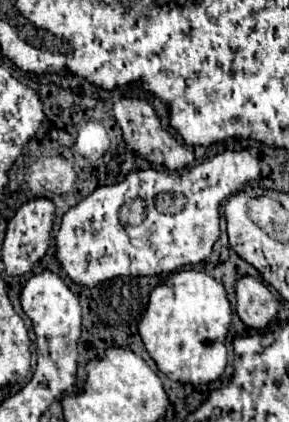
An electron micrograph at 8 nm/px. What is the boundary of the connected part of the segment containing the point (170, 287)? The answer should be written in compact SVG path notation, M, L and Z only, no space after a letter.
M179 270L153 288L147 312L139 322L139 334L149 356L157 362L159 370L167 378L183 382L183 384L209 384L217 380L227 366L225 338L229 334L231 320L233 320L233 310L227 300L227 290L221 282L217 282L205 272Z

